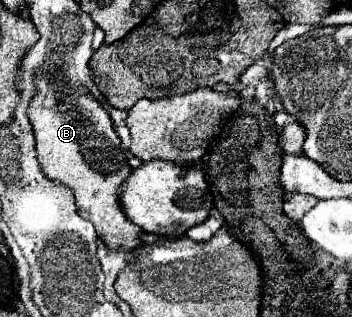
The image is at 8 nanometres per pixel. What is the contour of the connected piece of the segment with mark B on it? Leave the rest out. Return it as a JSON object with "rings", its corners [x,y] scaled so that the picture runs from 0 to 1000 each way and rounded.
{"rings":[[[108,230],[102,268],[108,300],[80,344],[80,369],[97,401],[102,476],[131,558],[170,571],[210,603],[222,672],[267,710],[307,785],[375,798],[403,773],[403,722],[358,685],[341,647],[341,590],[358,558],[369,558],[375,527],[364,521],[358,476],[341,457],[341,432],[330,426],[301,344],[284,319],[233,293],[233,274],[148,249],[136,230]]]}

